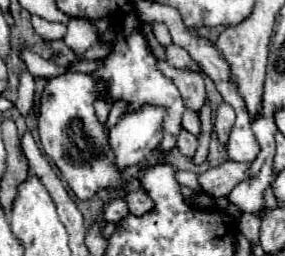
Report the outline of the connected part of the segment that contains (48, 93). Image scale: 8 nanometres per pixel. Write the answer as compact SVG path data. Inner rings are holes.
M65 72L47 82L39 104L39 138L45 154L57 164L69 188L79 200L89 200L99 188L119 188L121 170L113 166L113 152L105 126L95 116L95 84L89 74Z

